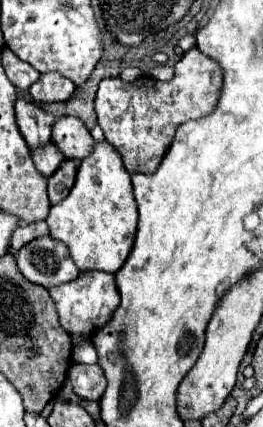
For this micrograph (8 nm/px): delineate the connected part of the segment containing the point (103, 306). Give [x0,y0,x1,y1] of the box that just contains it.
[50,271,120,339]

